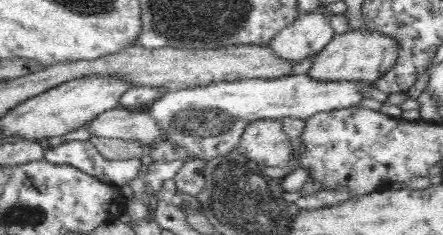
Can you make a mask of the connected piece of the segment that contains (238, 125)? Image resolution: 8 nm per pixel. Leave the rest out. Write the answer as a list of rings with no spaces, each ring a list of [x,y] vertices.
[[[308,73],[300,75],[285,75],[277,79],[245,79],[233,82],[216,82],[205,86],[195,88],[184,88],[166,92],[163,96],[153,101],[150,110],[147,112],[153,119],[157,120],[159,127],[163,129],[163,140],[153,144],[149,150],[149,156],[159,162],[169,162],[172,150],[183,148],[188,156],[199,159],[213,159],[219,156],[227,156],[229,152],[239,149],[242,134],[247,128],[247,124],[255,120],[263,119],[281,119],[285,116],[293,118],[302,118],[306,120],[313,114],[327,112],[332,109],[355,107],[361,104],[364,98],[360,91],[367,85],[372,86],[369,82],[354,82],[349,80],[337,80],[337,82],[321,82],[315,80]]]

